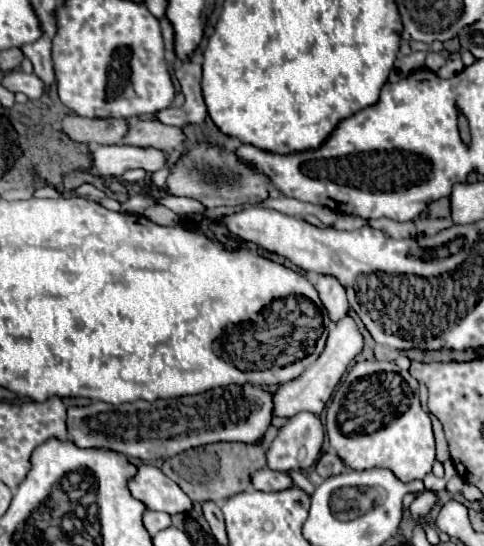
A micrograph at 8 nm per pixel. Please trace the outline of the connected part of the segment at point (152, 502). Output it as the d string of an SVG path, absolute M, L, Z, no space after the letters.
M139 465L139 473L131 479L131 493L133 497L139 497L139 501L143 501L153 511L165 511L169 515L193 511L193 501L187 497L187 493L175 481L171 481L161 469L153 465Z

